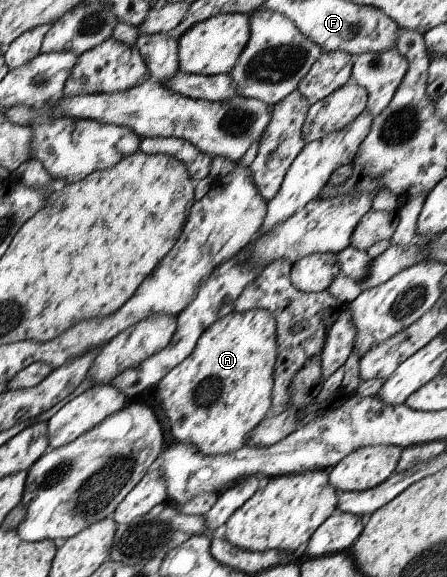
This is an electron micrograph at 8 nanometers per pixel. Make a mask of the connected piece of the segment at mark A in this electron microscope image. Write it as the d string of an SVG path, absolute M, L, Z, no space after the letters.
M263 308L233 310L208 326L201 333L193 352L166 374L156 387L174 440L192 444L205 456L222 455L245 445L249 433L271 413L277 347L274 314Z

